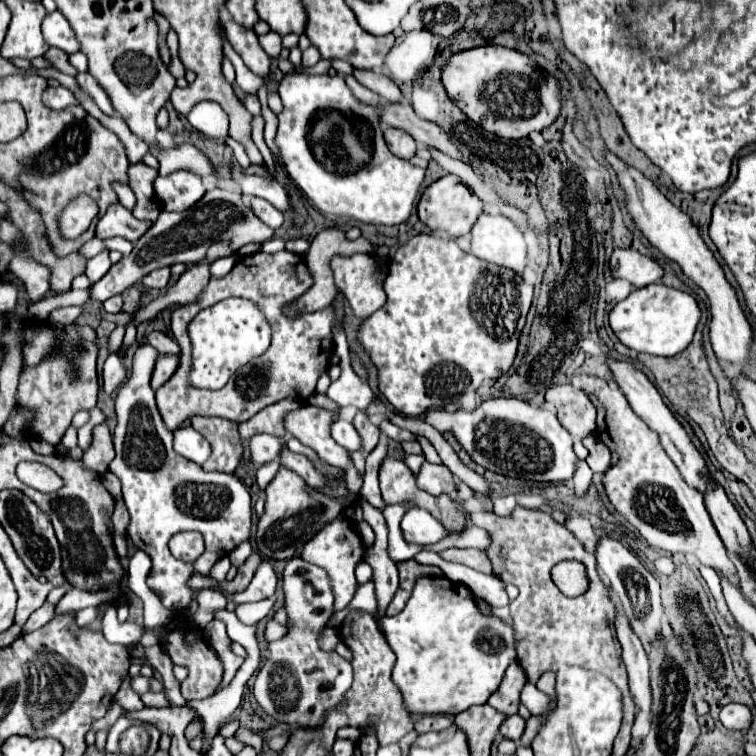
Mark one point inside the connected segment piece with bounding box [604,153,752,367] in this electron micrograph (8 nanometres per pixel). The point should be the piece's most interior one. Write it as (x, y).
(670, 230)

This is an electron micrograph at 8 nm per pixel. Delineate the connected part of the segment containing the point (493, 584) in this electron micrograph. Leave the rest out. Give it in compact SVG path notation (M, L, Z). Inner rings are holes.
M432 551L418 553L416 561L428 563L428 565L438 565L448 579L460 577L460 583L464 583L476 597L482 597L484 601L488 601L494 607L504 607L510 603L504 583L500 579L496 579L496 575L484 575L484 573L478 573L466 565L444 561L438 553L432 553Z

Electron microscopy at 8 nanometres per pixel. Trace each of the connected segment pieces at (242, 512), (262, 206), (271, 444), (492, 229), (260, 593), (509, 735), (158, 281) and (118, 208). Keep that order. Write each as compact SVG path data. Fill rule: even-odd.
M140 345L134 355L130 377L118 389L118 425L114 433L116 457L108 469L122 481L124 503L130 511L128 537L152 559L148 587L162 593L162 603L170 613L180 613L192 601L192 589L188 589L190 575L206 575L218 559L248 541L252 505L250 493L236 475L208 473L200 465L176 455L172 449L172 433L164 427L150 387L156 359L158 351L152 345ZM178 531L198 531L206 541L206 551L194 565L178 561L168 551L168 541Z
M258 197L252 199L252 211L254 211L254 215L256 215L262 223L266 223L266 225L272 227L272 229L278 229L278 227L282 225L282 221L284 221L282 213L280 213L276 207L272 207L268 201L258 199Z
M256 435L250 439L250 453L252 453L252 463L256 467L262 467L274 459L278 459L280 449L282 449L282 439L272 437L272 435Z
M482 213L472 227L470 253L484 261L510 267L516 273L522 273L528 255L524 237L512 221L504 215L486 213Z
M262 561L262 565L258 567L252 583L248 585L248 589L244 593L230 594L227 593L227 599L234 603L246 603L246 601L262 601L274 595L274 589L278 585L276 573L272 569L272 565L268 565L266 561Z
M510 715L510 717L502 723L500 733L502 733L502 737L506 737L506 739L518 741L518 739L522 737L522 733L524 733L524 725L526 725L526 721L524 721L520 715Z
M164 267L164 269L156 269L150 275L146 275L144 277L144 285L152 287L152 289L164 289L168 279L170 279L170 269Z
M116 203L106 211L104 217L100 217L98 227L96 227L96 237L98 239L124 237L134 243L136 239L140 239L140 235L144 235L144 231L148 231L150 225L152 221L140 221L120 203Z

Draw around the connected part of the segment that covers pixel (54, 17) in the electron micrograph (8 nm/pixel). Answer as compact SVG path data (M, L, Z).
M60 11L48 13L48 15L44 17L42 33L44 33L46 43L48 43L48 45L52 45L52 47L58 47L58 49L66 51L68 55L78 51L76 35L74 35L74 31L72 31L70 23L64 19L64 15L62 15Z

